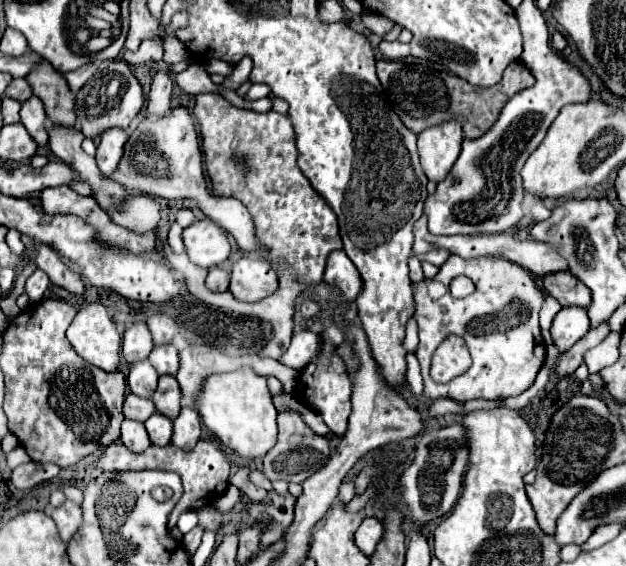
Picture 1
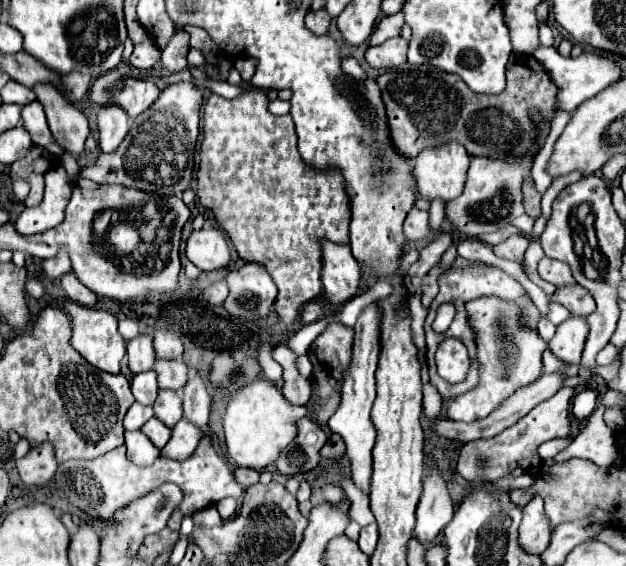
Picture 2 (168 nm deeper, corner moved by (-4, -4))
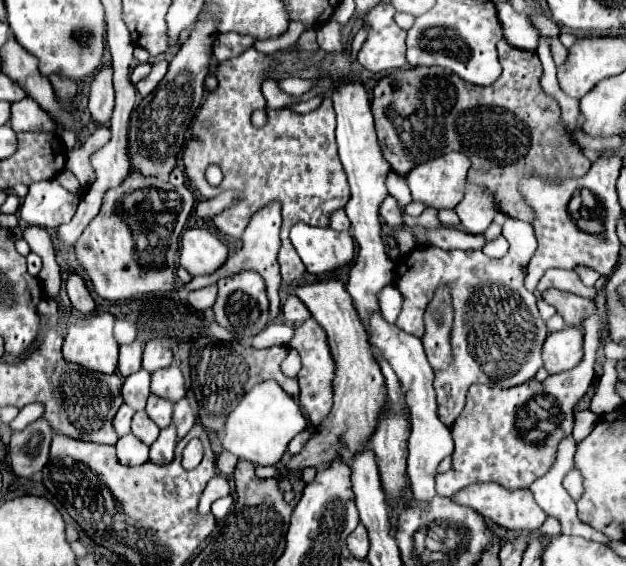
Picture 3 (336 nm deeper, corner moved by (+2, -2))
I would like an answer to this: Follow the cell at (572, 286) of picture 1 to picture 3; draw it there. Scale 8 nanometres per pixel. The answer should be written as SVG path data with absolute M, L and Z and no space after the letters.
M550 289L542 297L550 305L556 307L556 311L562 315L564 323L570 325L570 327L580 327L582 321L596 311L596 305L590 299L584 299L584 297L578 297L578 295L572 295L572 293Z

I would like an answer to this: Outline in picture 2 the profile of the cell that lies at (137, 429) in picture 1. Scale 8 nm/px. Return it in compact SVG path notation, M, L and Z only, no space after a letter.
M126 431L126 449L128 449L128 459L136 465L152 465L160 451L154 447L154 443L142 433L142 431Z

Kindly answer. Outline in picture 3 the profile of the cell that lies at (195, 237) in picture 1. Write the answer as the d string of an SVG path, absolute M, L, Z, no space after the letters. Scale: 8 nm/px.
M193 227L186 229L180 241L180 265L190 275L210 275L228 259L228 247L210 231Z

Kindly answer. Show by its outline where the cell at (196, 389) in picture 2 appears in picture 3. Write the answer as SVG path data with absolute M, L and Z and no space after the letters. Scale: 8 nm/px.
M186 397L182 401L178 401L174 405L174 413L172 413L172 423L176 425L176 431L178 431L178 439L182 439L190 429L192 425L196 423L196 417L192 413L192 407Z

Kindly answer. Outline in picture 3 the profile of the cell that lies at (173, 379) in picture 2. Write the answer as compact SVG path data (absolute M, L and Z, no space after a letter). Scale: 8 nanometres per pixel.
M176 365L164 369L164 371L156 371L152 375L152 385L150 385L150 391L156 395L156 397L162 397L162 399L168 399L170 403L176 403L184 397L184 377L180 373L180 369Z

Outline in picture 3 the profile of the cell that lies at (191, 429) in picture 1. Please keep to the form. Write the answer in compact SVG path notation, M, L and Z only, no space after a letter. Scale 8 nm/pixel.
M170 425L160 431L158 439L150 445L150 461L156 465L166 465L174 459L176 449L176 429Z

